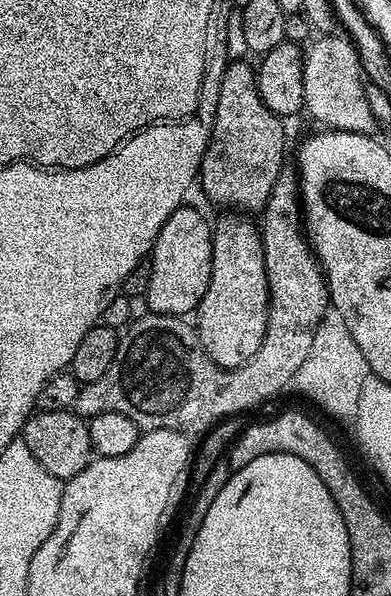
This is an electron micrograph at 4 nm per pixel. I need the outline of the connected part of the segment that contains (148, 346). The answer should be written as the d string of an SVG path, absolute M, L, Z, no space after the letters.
M295 171L281 172L278 182L270 190L268 203L262 209L262 239L264 242L264 261L268 275L268 329L262 338L262 346L248 361L236 368L223 368L212 361L204 349L198 346L195 327L187 319L179 316L158 316L147 314L139 320L133 319L123 329L116 341L114 362L106 369L106 374L93 384L83 385L74 405L77 416L91 418L107 412L121 412L137 424L144 432L170 430L185 434L203 434L222 420L236 418L239 412L248 412L259 404L276 396L284 387L291 385L295 371L310 356L311 343L324 311L330 307L328 299L328 280L320 261L312 251L302 227L302 205L298 191L298 176Z

